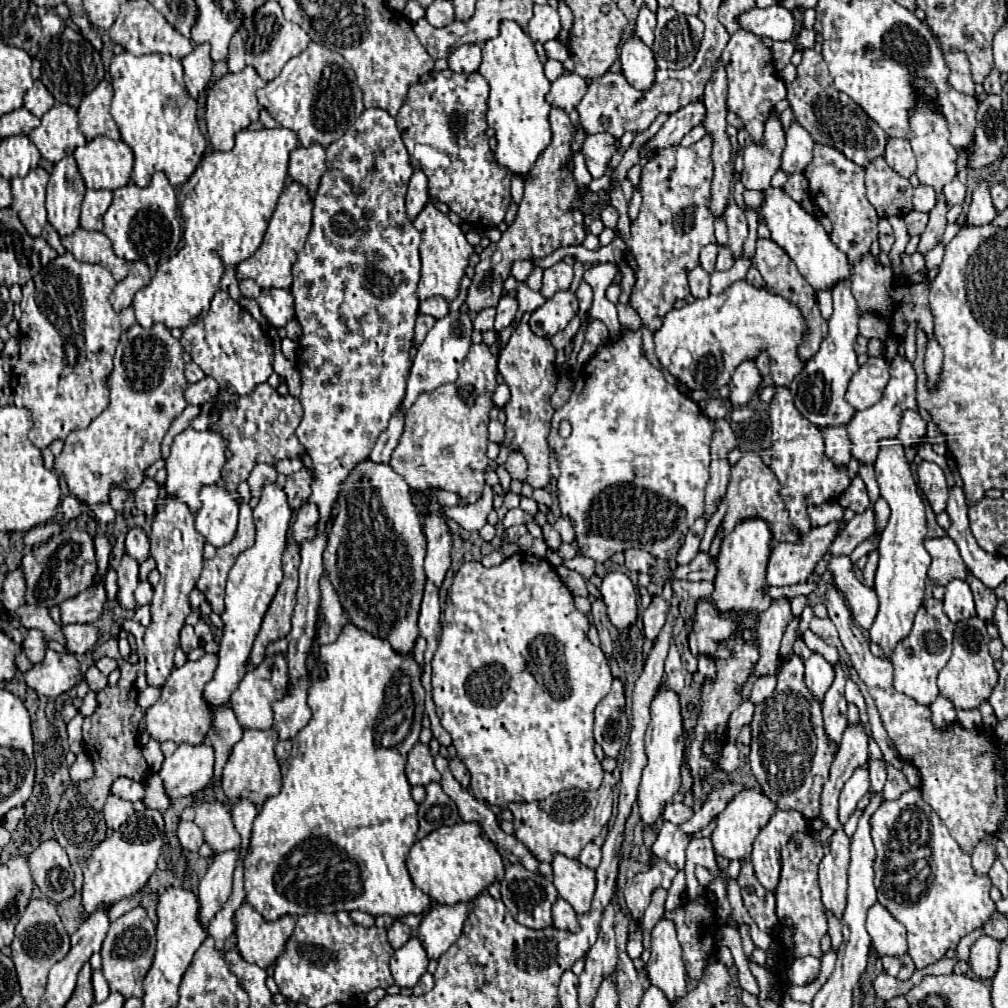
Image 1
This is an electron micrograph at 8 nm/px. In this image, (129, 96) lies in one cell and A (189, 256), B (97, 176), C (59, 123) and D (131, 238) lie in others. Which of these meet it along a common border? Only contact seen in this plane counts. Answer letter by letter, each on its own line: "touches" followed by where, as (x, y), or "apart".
A: touches (194, 169)
B: touches (132, 154)
C: apart
D: touches (151, 178)

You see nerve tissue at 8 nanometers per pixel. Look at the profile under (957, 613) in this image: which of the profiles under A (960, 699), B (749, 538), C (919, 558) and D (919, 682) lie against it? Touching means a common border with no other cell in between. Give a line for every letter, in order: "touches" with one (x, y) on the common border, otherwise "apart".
A: touches (965, 618)
B: apart
C: apart
D: touches (946, 613)

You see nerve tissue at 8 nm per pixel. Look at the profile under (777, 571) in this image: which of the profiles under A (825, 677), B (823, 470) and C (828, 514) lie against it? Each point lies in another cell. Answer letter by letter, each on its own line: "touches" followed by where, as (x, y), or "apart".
A: apart
B: touches (806, 531)
C: touches (826, 523)

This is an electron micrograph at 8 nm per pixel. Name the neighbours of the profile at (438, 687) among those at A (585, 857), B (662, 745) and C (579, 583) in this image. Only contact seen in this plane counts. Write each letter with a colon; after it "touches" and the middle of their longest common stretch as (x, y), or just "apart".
A: apart
B: apart
C: touches (563, 582)

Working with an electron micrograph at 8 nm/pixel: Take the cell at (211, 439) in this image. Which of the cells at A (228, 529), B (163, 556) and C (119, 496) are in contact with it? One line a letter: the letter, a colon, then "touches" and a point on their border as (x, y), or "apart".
A: touches (199, 498)
B: touches (183, 503)
C: apart

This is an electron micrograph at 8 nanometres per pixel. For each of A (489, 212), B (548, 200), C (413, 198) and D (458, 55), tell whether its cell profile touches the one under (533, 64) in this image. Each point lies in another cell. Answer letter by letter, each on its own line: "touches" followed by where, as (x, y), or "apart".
A: touches (487, 96)
B: touches (547, 144)
C: apart
D: touches (481, 57)

